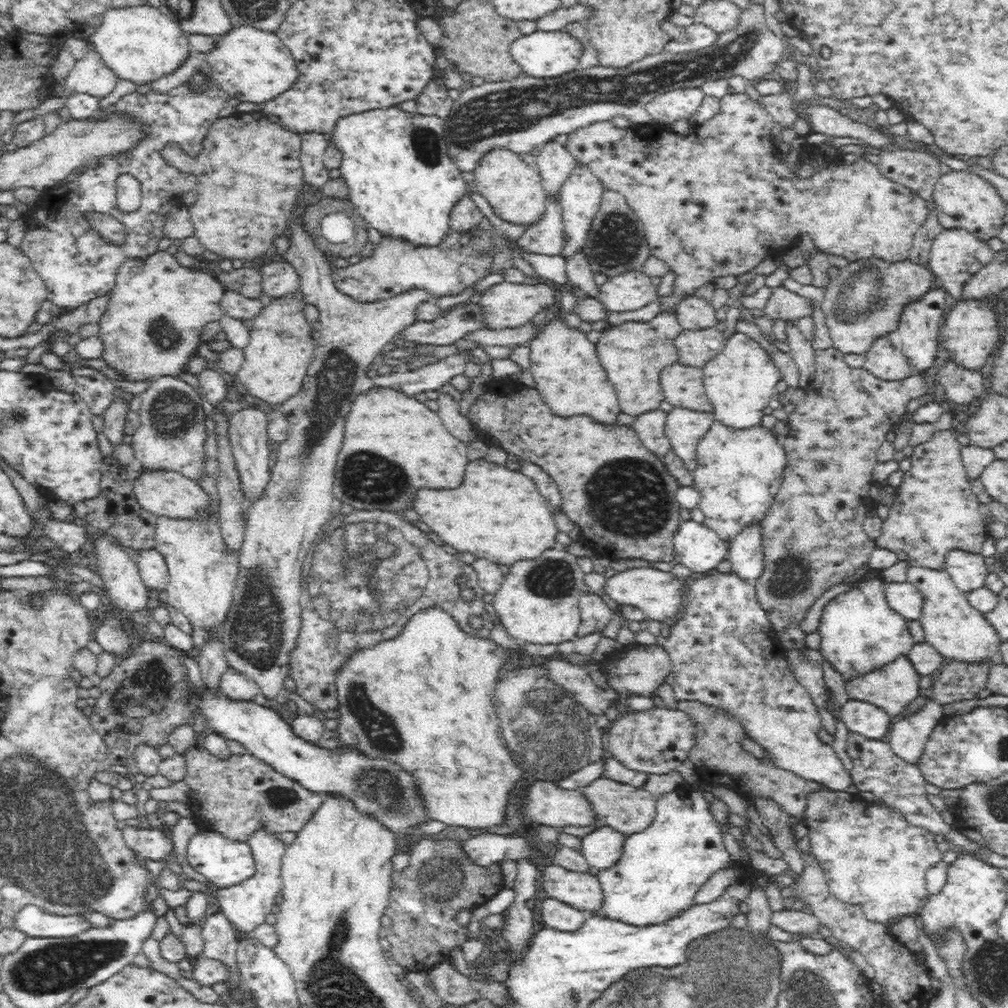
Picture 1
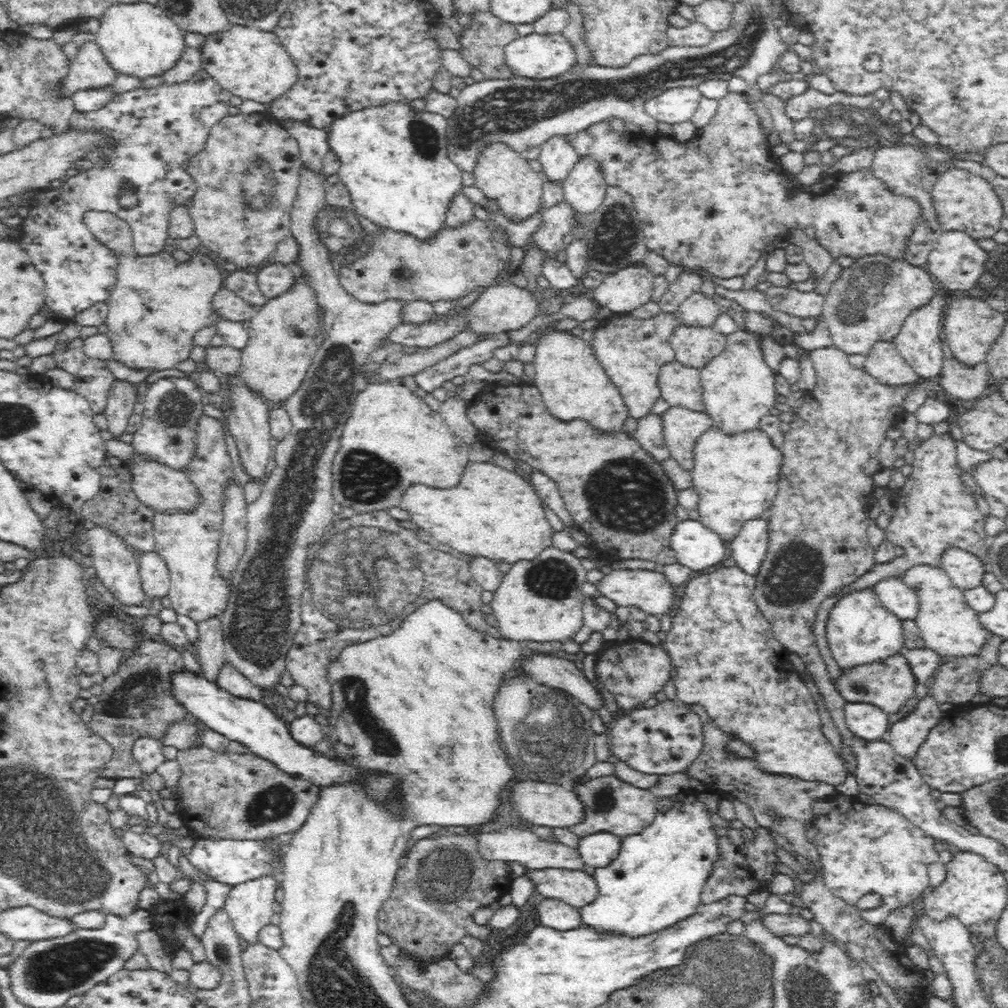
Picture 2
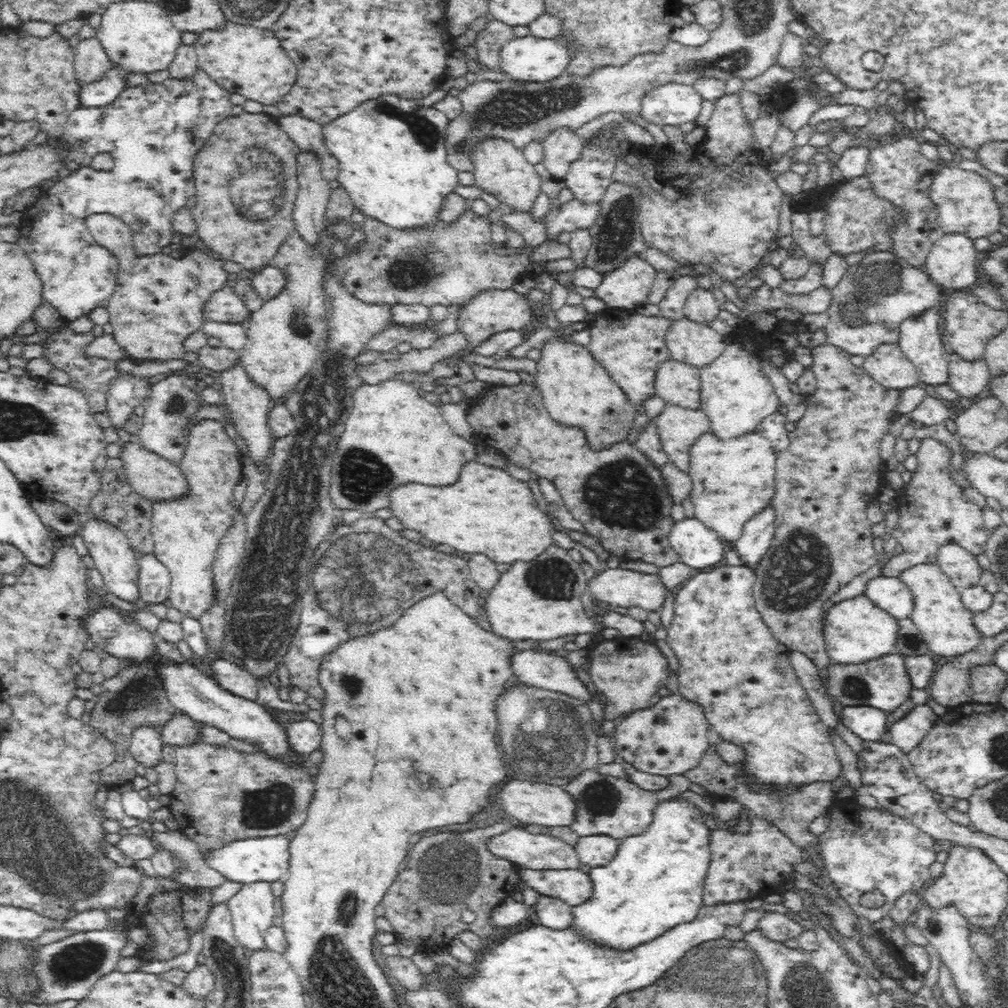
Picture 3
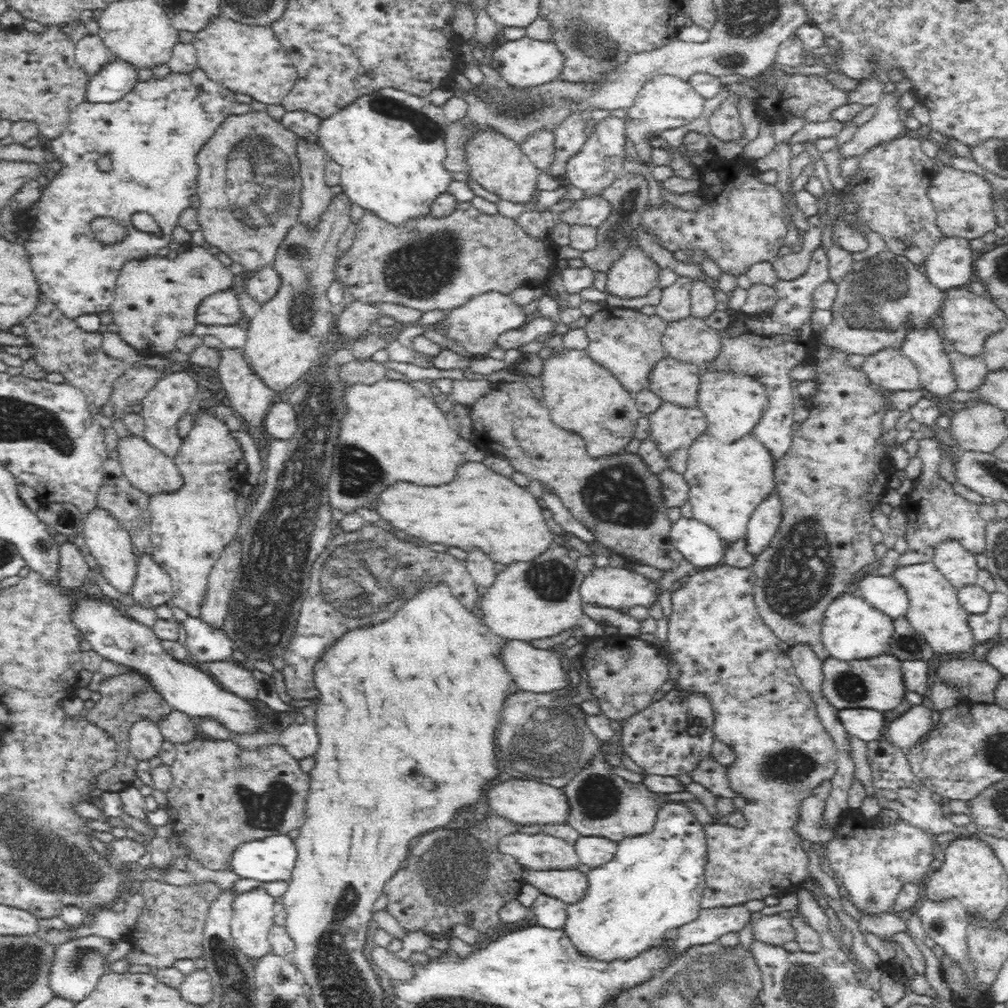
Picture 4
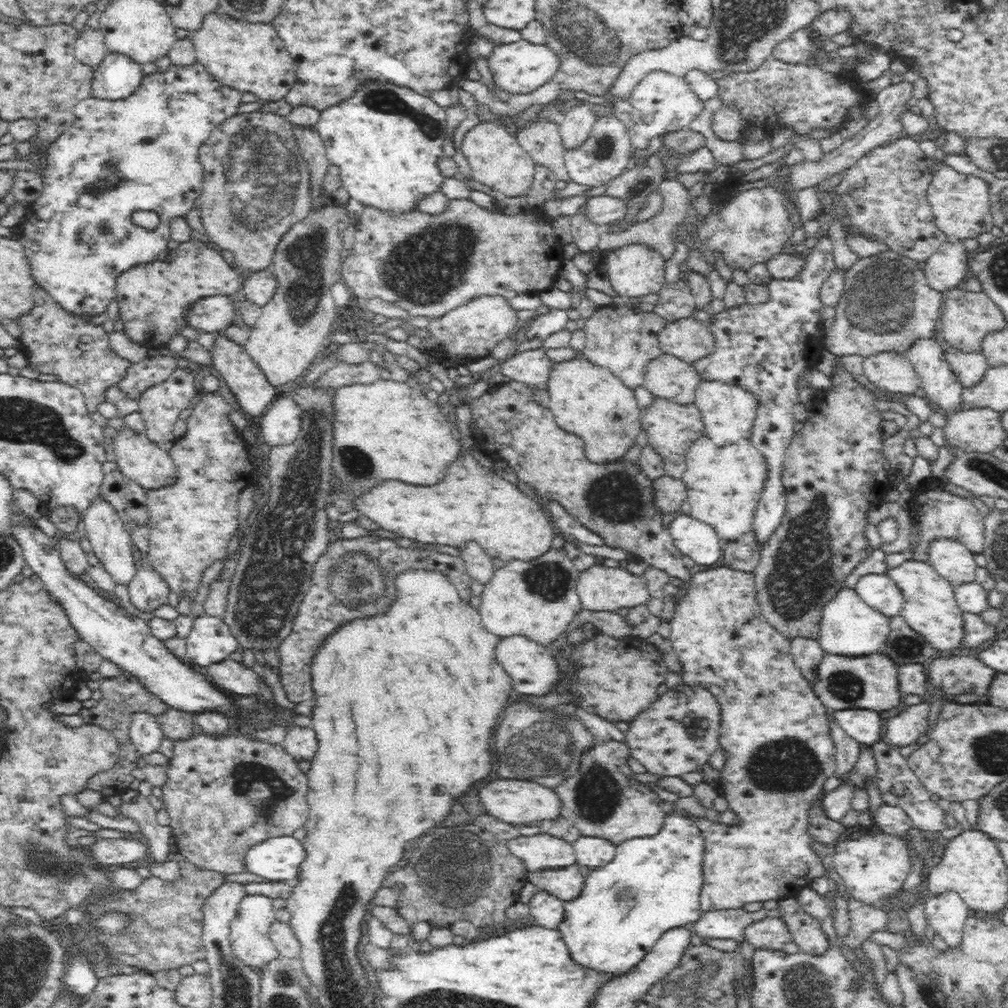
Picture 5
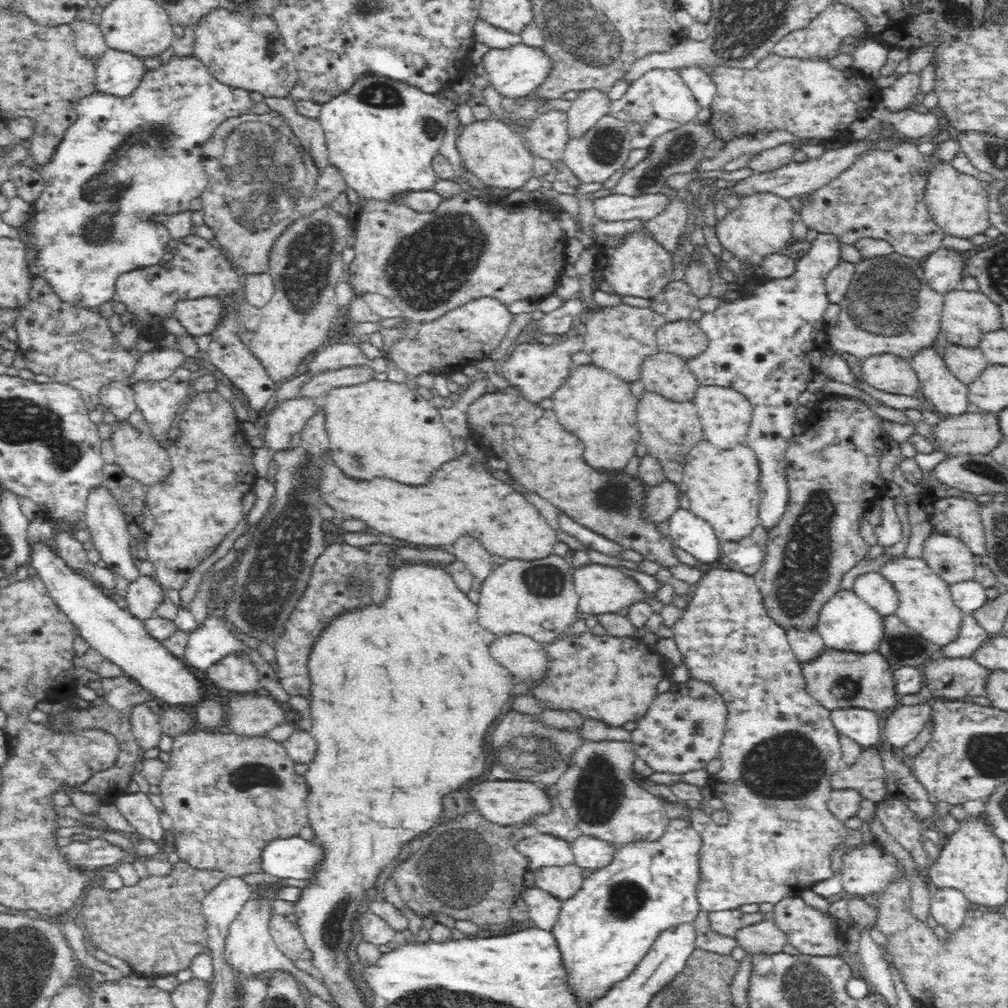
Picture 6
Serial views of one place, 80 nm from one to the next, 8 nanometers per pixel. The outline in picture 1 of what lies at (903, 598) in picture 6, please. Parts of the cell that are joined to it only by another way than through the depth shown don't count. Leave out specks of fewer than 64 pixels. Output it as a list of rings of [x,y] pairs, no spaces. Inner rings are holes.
[[[913,565],[906,570],[906,581],[923,597],[919,622],[926,643],[936,648],[943,657],[953,660],[978,662],[998,658],[998,647],[1002,642],[998,633],[990,627],[983,613],[970,606],[967,596],[954,585],[945,570]]]

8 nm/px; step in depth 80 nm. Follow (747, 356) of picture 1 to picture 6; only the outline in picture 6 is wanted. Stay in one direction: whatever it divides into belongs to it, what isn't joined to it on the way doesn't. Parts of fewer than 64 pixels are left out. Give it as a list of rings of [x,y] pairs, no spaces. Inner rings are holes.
[[[698,386],[693,403],[699,414],[699,422],[703,426],[703,436],[716,448],[730,450],[744,444],[744,438],[752,428],[753,412],[749,402],[732,388],[720,386]]]

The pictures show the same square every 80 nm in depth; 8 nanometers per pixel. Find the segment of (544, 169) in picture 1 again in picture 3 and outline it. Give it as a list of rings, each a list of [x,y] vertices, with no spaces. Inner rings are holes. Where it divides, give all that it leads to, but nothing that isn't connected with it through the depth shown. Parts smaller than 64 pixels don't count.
[[[562,125],[549,132],[544,142],[544,166],[555,178],[564,180],[570,163],[580,158],[586,141],[574,129]]]

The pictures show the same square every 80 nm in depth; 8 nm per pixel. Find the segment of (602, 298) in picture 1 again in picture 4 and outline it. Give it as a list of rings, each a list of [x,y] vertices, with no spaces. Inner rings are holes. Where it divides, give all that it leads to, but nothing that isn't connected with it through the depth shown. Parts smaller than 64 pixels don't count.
[[[628,247],[606,272],[606,293],[623,299],[644,297],[658,288],[660,265],[640,247]]]

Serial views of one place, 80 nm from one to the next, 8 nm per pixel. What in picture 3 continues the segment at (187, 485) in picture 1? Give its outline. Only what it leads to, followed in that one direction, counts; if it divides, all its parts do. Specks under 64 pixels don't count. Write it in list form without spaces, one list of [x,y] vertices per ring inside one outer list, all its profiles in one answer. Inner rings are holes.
[[[136,438],[125,442],[132,448],[121,452],[121,460],[138,460],[138,464],[123,464],[125,477],[138,495],[154,502],[156,499],[171,499],[187,492],[187,480],[177,464],[164,456],[146,449]]]

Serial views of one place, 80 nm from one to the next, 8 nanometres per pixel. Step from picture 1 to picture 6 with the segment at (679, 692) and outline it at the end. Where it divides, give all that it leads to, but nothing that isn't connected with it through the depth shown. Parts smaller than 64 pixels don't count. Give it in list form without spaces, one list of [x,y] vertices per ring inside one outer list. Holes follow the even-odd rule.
[[[719,569],[709,571],[696,585],[692,600],[683,609],[682,618],[674,624],[672,629],[675,635],[674,641],[689,670],[689,676],[712,683],[717,688],[717,692],[725,697],[726,703],[729,705],[728,720],[726,720],[727,730],[719,754],[722,768],[715,775],[709,775],[709,782],[706,784],[709,796],[722,800],[723,810],[727,812],[729,821],[727,824],[718,825],[701,809],[691,810],[688,820],[690,826],[700,835],[702,840],[702,846],[700,846],[698,853],[699,873],[696,883],[697,899],[701,909],[711,913],[736,910],[743,904],[764,904],[764,902],[776,904],[786,897],[799,896],[802,891],[812,889],[815,882],[832,878],[838,868],[838,856],[835,855],[836,846],[840,846],[840,851],[846,850],[848,838],[852,834],[851,829],[844,824],[844,821],[838,819],[832,811],[828,810],[828,802],[830,802],[830,796],[833,792],[832,776],[844,766],[839,732],[829,717],[830,711],[823,708],[818,701],[806,693],[805,682],[803,682],[803,676],[799,670],[799,660],[790,648],[785,630],[770,617],[757,581],[752,575],[740,572]]]

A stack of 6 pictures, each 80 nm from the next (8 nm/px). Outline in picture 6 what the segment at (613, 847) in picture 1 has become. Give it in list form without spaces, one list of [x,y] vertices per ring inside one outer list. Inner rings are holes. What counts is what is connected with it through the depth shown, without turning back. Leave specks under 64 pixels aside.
[[[579,834],[571,843],[575,863],[580,868],[598,870],[614,860],[616,850],[595,836]]]

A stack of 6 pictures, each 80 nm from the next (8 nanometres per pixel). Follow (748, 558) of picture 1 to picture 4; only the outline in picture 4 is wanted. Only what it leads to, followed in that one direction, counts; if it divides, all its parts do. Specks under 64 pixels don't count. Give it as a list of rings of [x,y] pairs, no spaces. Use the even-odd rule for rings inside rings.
[[[775,488],[756,507],[749,520],[746,532],[748,550],[756,556],[770,544],[782,522],[782,497]]]

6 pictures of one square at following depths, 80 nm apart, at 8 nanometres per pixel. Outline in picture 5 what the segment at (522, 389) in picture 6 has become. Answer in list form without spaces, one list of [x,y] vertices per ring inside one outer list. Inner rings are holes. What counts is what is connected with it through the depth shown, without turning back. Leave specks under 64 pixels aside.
[[[545,347],[534,350],[522,350],[518,354],[510,355],[501,364],[501,373],[525,384],[532,392],[548,390],[548,380],[557,363],[548,356]]]

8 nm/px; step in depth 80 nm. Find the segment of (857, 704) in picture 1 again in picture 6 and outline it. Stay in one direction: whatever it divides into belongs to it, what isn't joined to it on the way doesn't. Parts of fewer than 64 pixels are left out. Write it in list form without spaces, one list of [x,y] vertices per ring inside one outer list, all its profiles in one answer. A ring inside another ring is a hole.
[[[842,708],[830,711],[835,729],[862,747],[880,745],[880,720],[872,710],[862,708]]]

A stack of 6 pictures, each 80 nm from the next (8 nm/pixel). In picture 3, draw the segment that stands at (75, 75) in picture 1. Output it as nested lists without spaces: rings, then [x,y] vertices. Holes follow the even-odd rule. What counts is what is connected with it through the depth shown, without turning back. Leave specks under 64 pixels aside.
[[[97,38],[82,40],[75,52],[74,68],[77,70],[77,78],[82,84],[100,80],[106,74],[106,70],[113,65]]]

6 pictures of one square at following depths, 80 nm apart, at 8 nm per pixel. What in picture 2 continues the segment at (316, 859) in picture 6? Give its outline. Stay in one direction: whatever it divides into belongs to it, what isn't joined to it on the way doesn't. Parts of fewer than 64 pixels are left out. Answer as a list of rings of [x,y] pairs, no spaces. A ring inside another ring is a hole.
[[[196,839],[189,861],[213,880],[238,885],[260,876],[281,877],[284,866],[285,846],[272,839],[258,840],[205,840]]]

